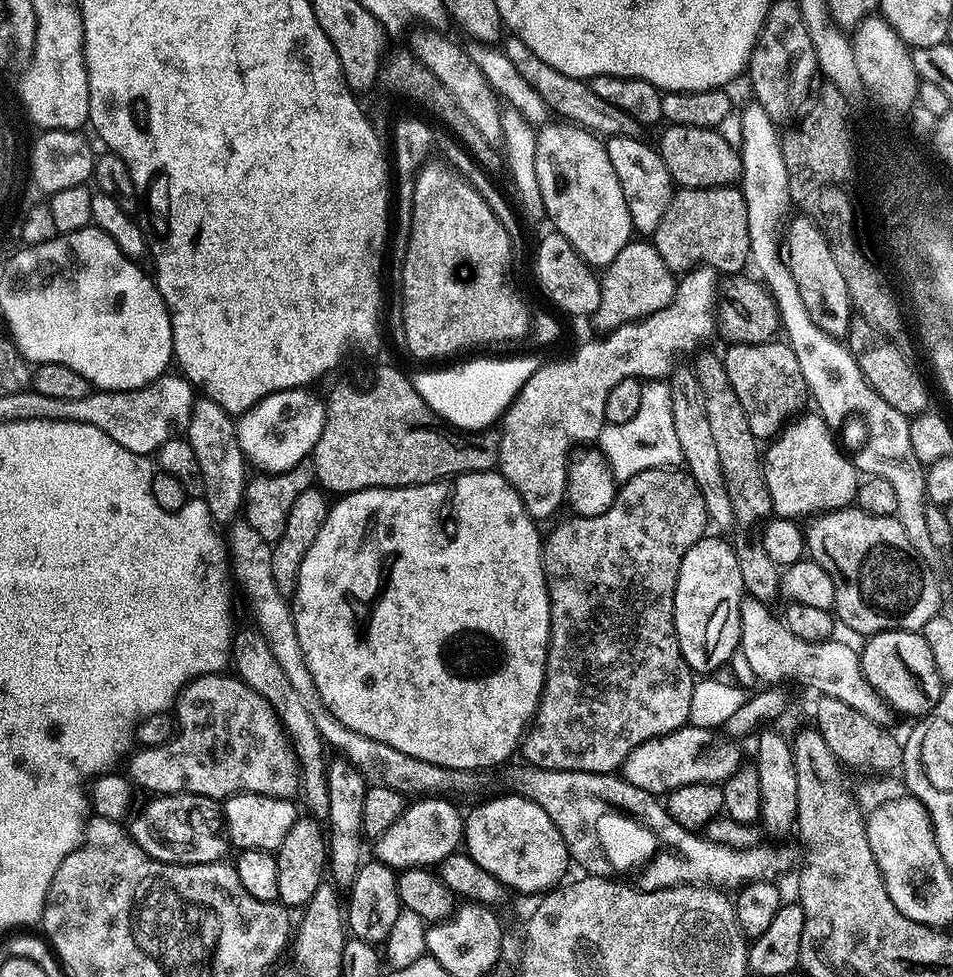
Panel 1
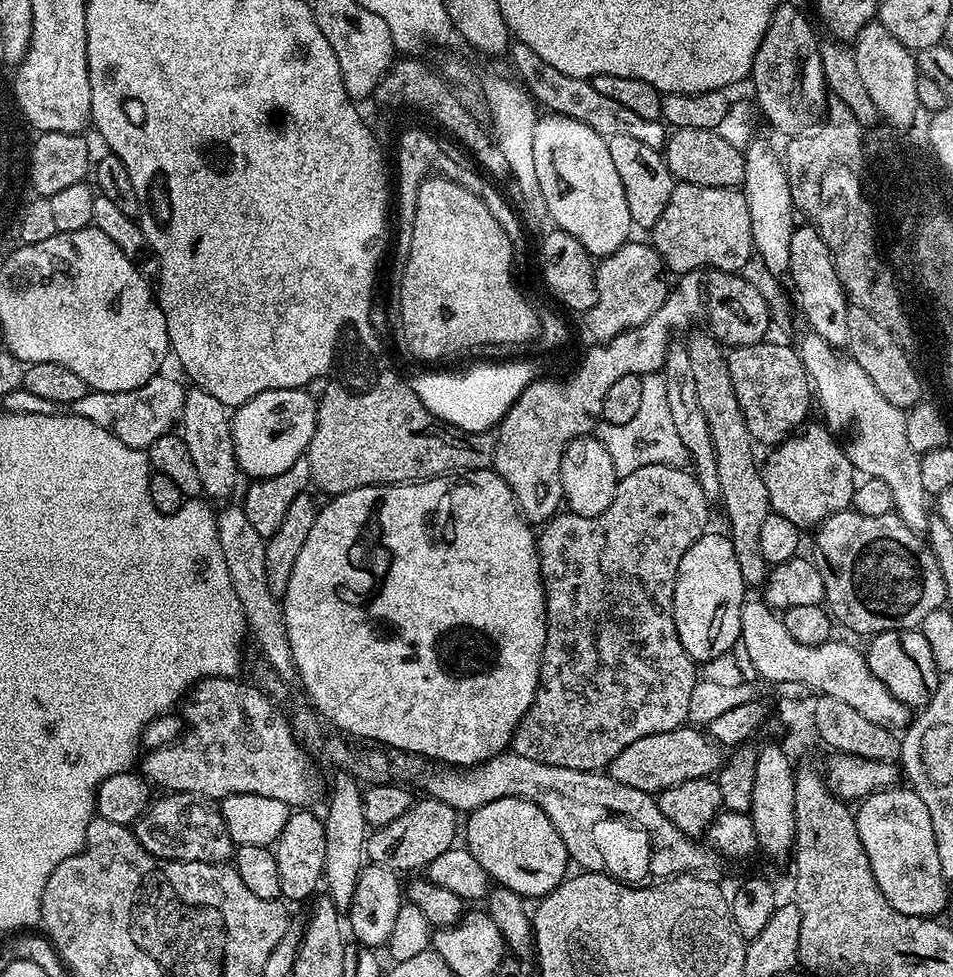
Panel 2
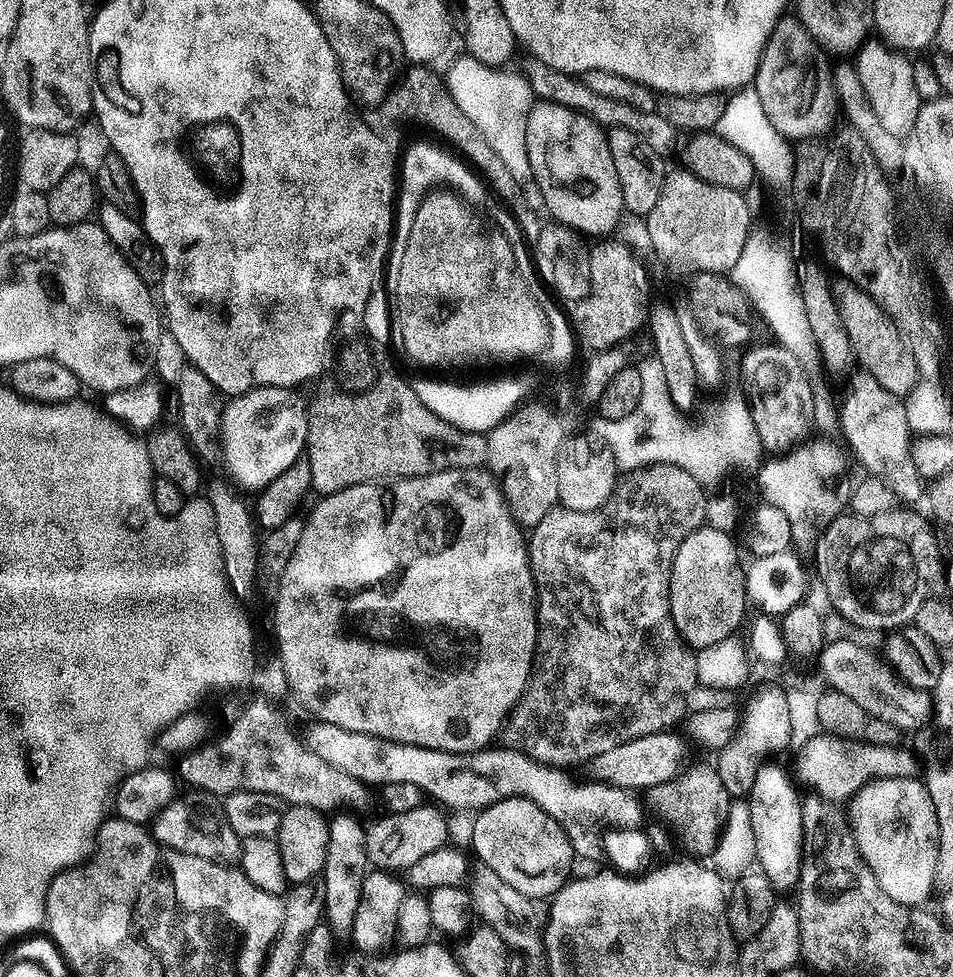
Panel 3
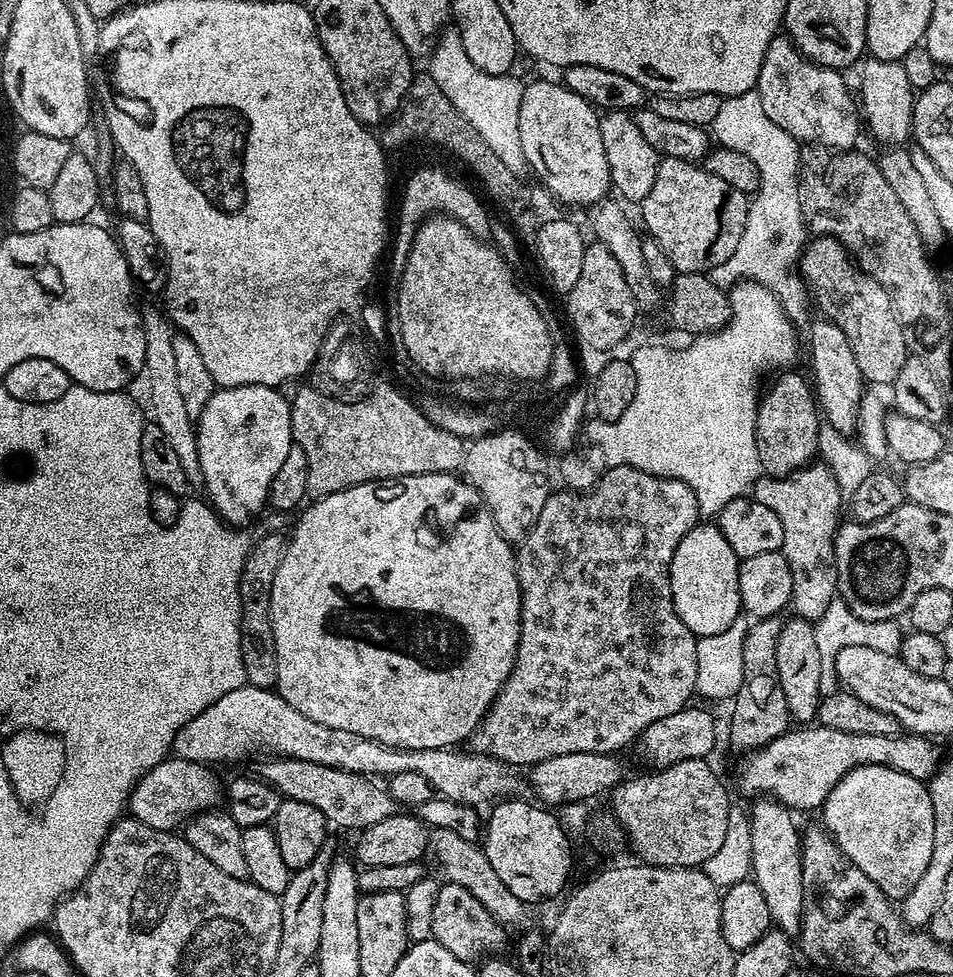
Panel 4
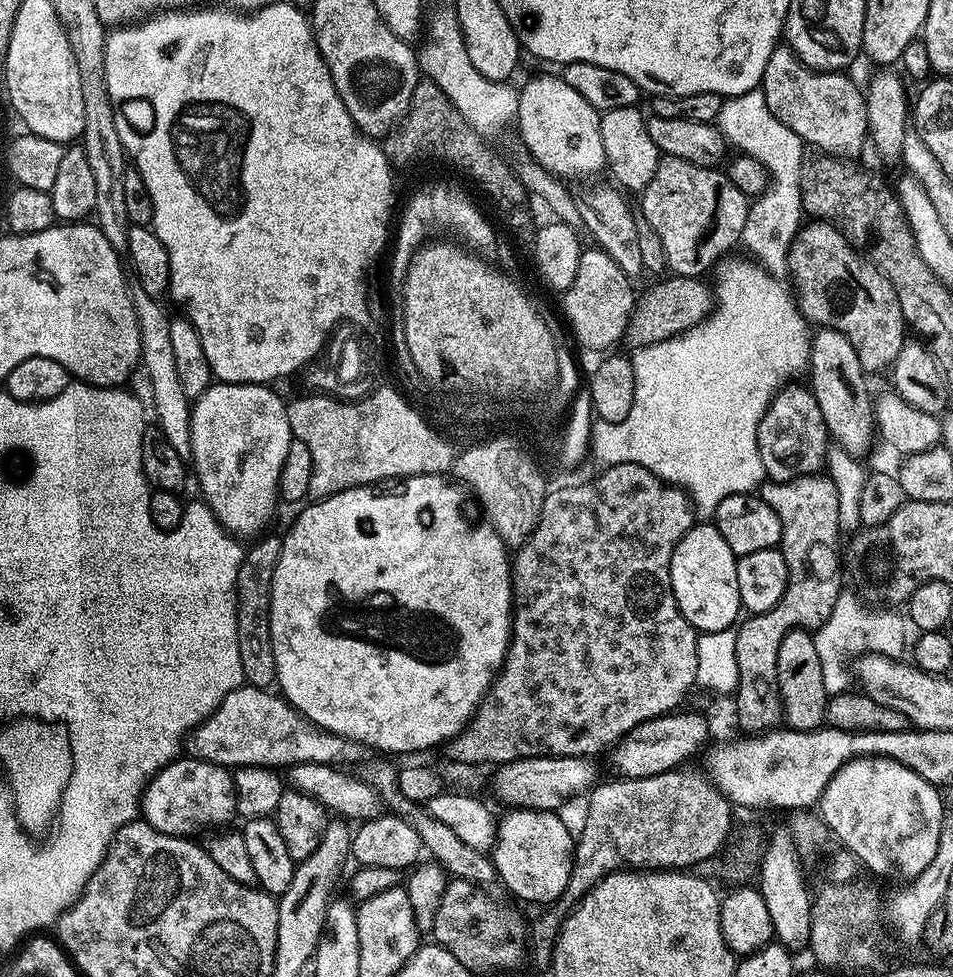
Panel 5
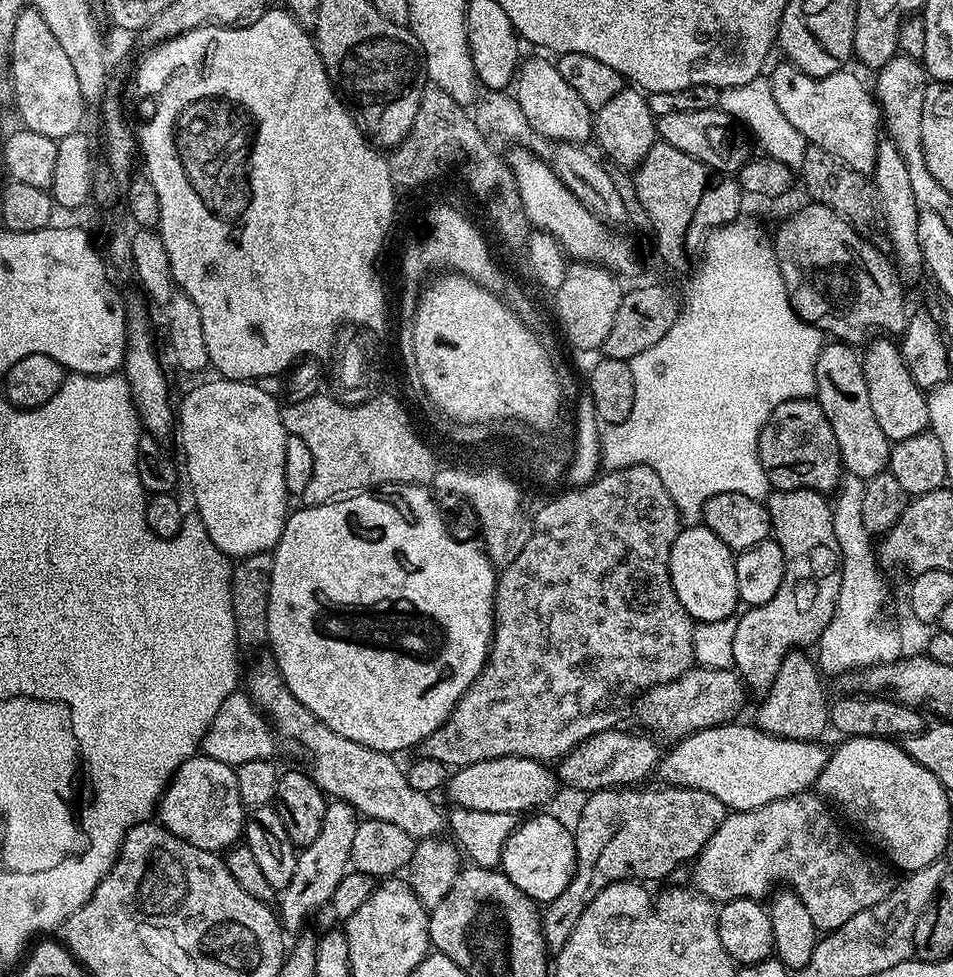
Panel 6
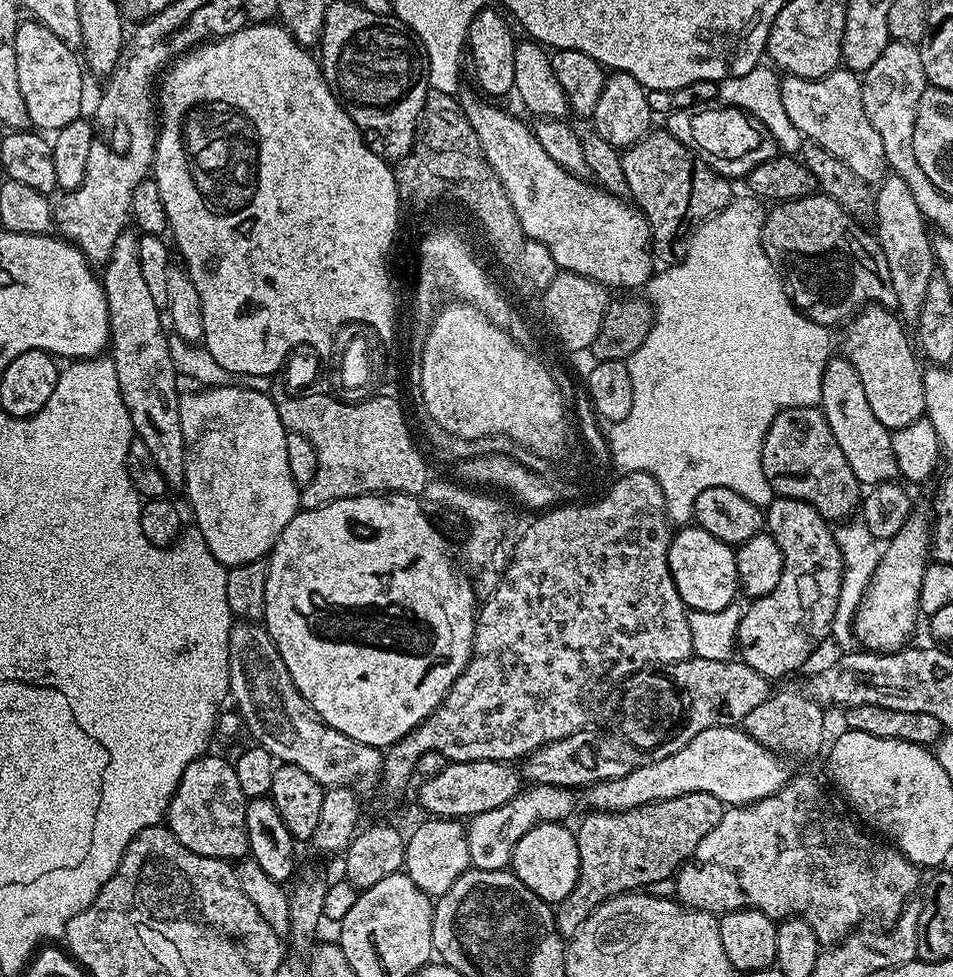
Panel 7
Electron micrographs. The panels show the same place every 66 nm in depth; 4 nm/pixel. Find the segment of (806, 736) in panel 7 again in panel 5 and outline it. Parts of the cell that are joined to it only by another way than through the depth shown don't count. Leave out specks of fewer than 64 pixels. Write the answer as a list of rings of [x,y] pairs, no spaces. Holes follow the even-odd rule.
[[[795,628],[793,632],[786,634],[786,638],[782,638],[782,646],[778,650],[782,720],[794,732],[812,732],[825,723],[829,694],[822,682],[822,667],[812,637],[811,631]]]

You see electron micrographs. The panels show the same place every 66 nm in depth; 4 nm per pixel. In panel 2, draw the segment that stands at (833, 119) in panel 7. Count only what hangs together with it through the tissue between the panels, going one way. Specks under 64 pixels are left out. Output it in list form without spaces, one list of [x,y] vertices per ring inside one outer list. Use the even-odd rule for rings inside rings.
[[[788,2],[776,7],[770,18],[770,26],[756,51],[751,80],[761,114],[778,131],[804,134],[811,124],[820,123],[828,107],[830,93],[828,83],[824,81],[820,44],[802,9]]]

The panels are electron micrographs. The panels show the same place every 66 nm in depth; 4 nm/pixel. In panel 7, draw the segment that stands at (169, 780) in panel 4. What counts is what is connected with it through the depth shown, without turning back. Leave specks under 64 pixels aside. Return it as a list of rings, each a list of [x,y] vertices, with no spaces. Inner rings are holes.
[[[212,755],[200,756],[186,766],[168,807],[166,827],[182,846],[186,846],[186,850],[194,850],[194,854],[236,862],[249,855],[246,834],[248,800],[238,783],[235,763],[228,761],[227,764],[222,757]]]

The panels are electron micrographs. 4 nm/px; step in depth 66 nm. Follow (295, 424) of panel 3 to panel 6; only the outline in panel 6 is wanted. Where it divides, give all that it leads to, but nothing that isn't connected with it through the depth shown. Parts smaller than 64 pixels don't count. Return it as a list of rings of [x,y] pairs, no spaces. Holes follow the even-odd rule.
[[[215,378],[216,380],[208,380],[205,384],[200,384],[197,388],[192,388],[184,396],[184,401],[178,404],[178,437],[180,436],[180,444],[184,447],[184,464],[182,460],[182,468],[188,471],[188,484],[192,487],[192,496],[196,499],[195,515],[200,517],[202,526],[206,526],[206,530],[210,534],[210,538],[214,542],[214,546],[218,546],[218,550],[222,550],[224,555],[229,558],[243,558],[253,556],[259,552],[272,552],[276,544],[280,540],[280,535],[284,529],[284,522],[290,515],[290,507],[288,508],[288,500],[290,501],[290,493],[286,490],[286,478],[284,477],[284,463],[286,462],[286,442],[289,435],[284,429],[282,422],[282,414],[280,413],[281,405],[276,404],[276,400],[267,392],[266,389],[260,388],[259,383],[245,382],[242,380],[230,380],[227,378]]]

